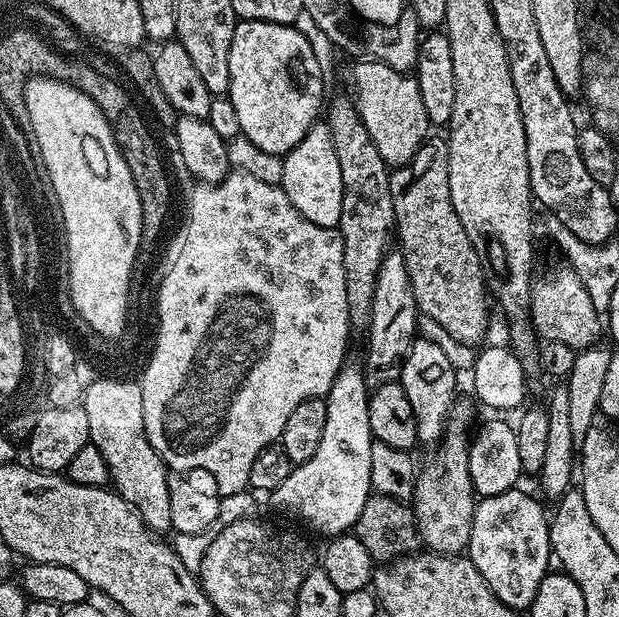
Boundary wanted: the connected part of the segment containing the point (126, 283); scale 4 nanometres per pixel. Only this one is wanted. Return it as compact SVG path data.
M36 74L24 85L24 101L26 102L26 110L30 114L30 123L34 125L34 138L38 142L38 151L42 154L42 163L45 164L50 182L53 183L54 194L57 195L58 206L62 210L65 242L68 245L69 296L73 300L73 309L81 315L87 331L94 332L105 340L116 342L129 324L130 315L127 312L127 291L130 288L131 266L134 264L136 253L141 250L142 202L138 202L138 186L134 186L134 178L130 174L130 166L126 166L126 158L122 158L120 147L116 144L114 134L111 132L109 118L105 116L103 110L89 96L83 93L82 90L76 89L74 85L70 85L66 81L60 81L43 74Z

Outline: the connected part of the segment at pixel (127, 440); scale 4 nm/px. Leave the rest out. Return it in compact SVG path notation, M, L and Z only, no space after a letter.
M135 379L96 380L85 387L82 399L89 423L90 443L102 450L111 487L138 513L142 522L157 534L173 531L170 518L169 467L150 446L144 433L142 390Z

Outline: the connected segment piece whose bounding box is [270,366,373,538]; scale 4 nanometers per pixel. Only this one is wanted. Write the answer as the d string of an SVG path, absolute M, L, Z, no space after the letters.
M345 366L334 378L334 386L326 393L326 427L322 443L305 464L295 465L292 473L270 494L272 504L280 512L289 512L308 528L331 538L355 529L358 514L373 495L370 482L370 386L359 367Z

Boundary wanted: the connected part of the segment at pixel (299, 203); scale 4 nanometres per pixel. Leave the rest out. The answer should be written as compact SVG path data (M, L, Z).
M317 122L283 157L282 180L280 187L294 202L294 210L302 214L302 218L310 218L314 226L334 228L342 218L342 170L338 166L338 153L334 150L334 138L330 138L327 123Z

